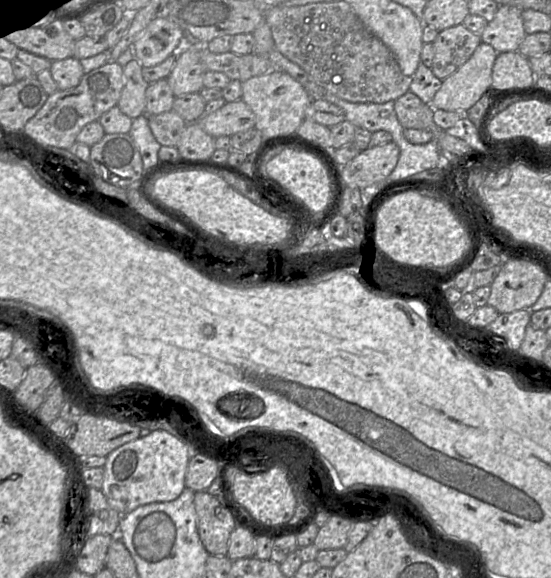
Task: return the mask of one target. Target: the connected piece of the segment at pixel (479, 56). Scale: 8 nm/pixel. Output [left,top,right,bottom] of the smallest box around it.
[432,42,498,113]

